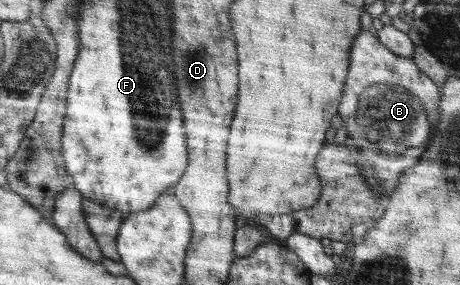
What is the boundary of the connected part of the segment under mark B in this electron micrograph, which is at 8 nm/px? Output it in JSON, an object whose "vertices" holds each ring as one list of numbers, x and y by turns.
{"vertices":[[369,31,361,32,351,48,351,64,349,76,343,92,343,100,339,106,339,116,347,126,347,134,353,140,353,160,369,162,375,170,374,176,380,179,383,190,391,189,402,172,415,166,430,145,436,124,438,124,438,102,440,89,434,80,423,74,412,58,405,58,391,52,381,41]]}

